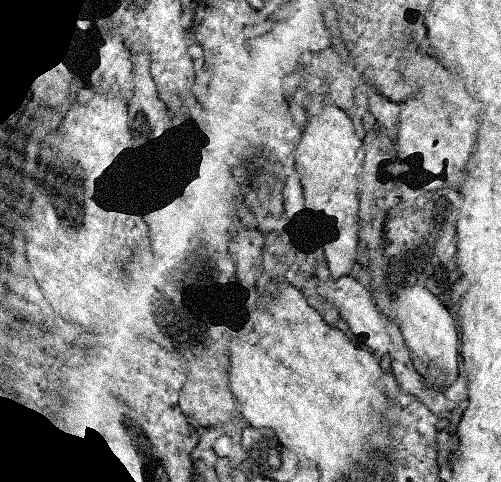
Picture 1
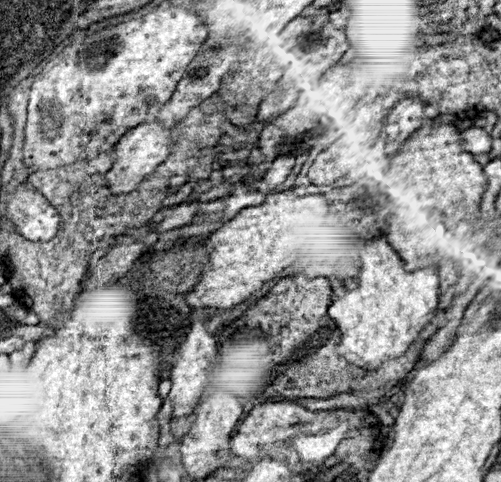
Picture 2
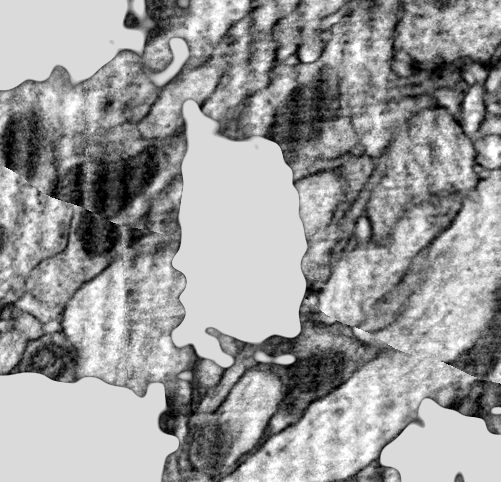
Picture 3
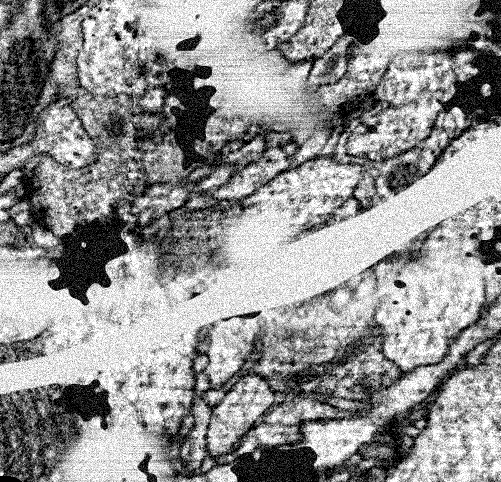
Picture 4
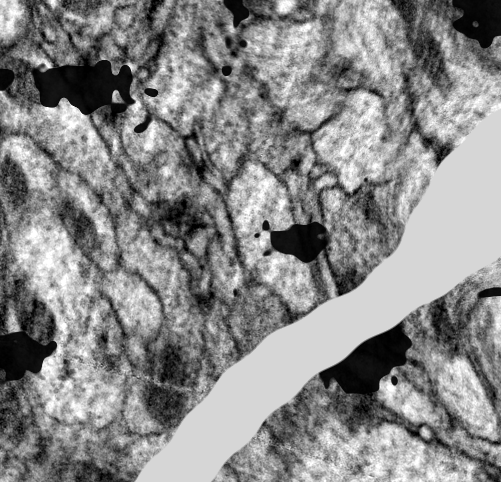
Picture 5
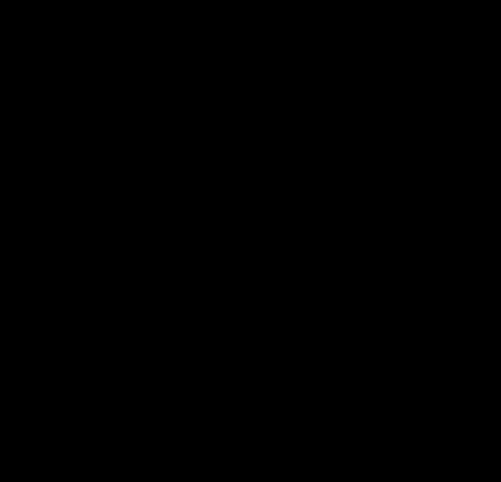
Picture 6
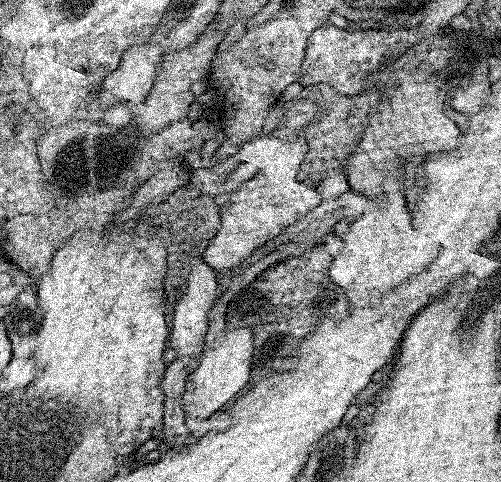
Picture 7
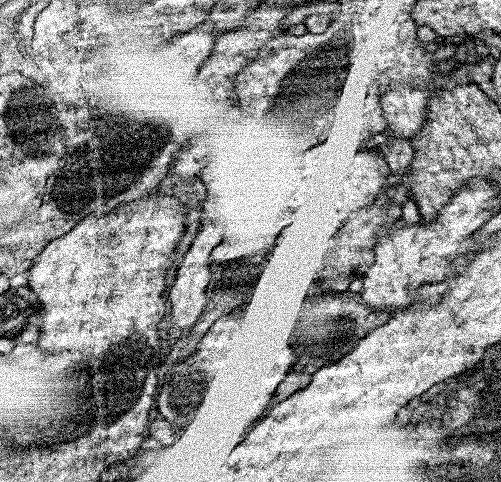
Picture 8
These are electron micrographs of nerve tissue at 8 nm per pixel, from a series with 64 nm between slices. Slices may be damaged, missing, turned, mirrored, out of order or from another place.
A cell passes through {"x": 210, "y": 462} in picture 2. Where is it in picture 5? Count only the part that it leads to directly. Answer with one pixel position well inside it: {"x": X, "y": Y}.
{"x": 457, "y": 381}

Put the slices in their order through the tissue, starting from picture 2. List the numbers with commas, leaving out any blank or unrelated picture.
2, 4, 5, 7, 1, 3, 8

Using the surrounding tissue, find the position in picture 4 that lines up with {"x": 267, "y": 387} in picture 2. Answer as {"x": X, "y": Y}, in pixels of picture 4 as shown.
{"x": 302, "y": 384}

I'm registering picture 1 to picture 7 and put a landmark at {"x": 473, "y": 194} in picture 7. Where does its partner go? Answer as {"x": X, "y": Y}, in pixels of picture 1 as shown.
{"x": 485, "y": 13}

